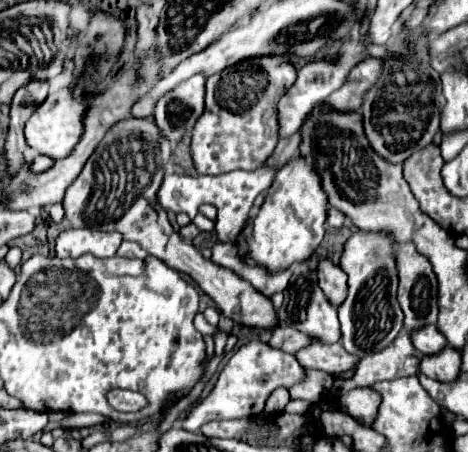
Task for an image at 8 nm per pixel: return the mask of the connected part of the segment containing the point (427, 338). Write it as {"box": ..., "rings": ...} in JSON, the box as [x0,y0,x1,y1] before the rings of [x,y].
{"box":[414,326,446,356],"rings":[[[426,326],[426,330],[418,330],[418,334],[414,334],[414,346],[424,356],[434,356],[446,348],[446,338],[436,326]]]}

